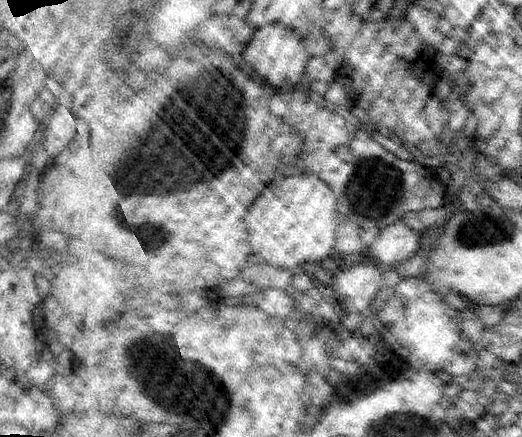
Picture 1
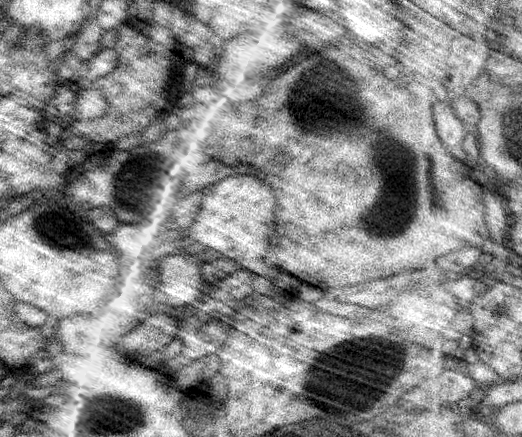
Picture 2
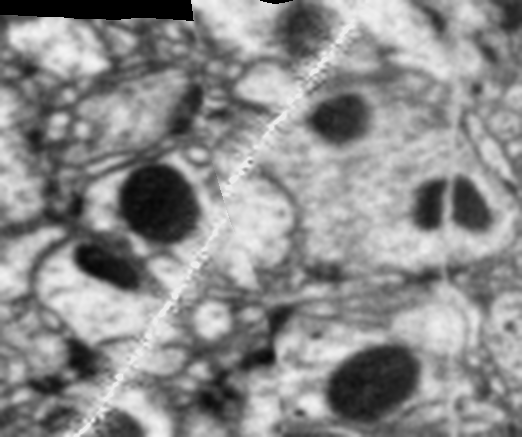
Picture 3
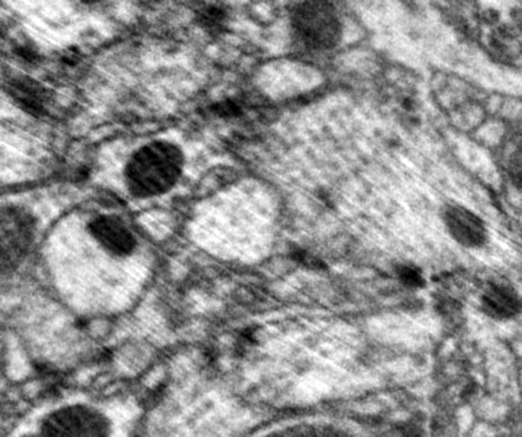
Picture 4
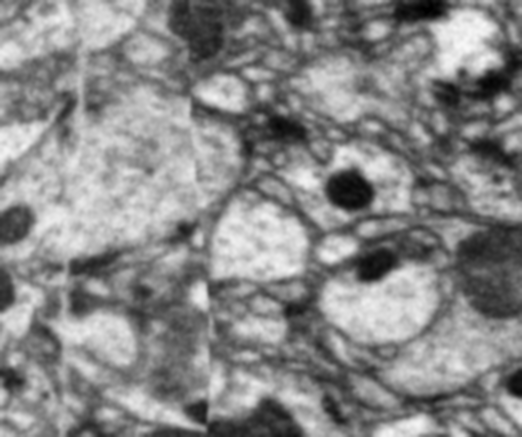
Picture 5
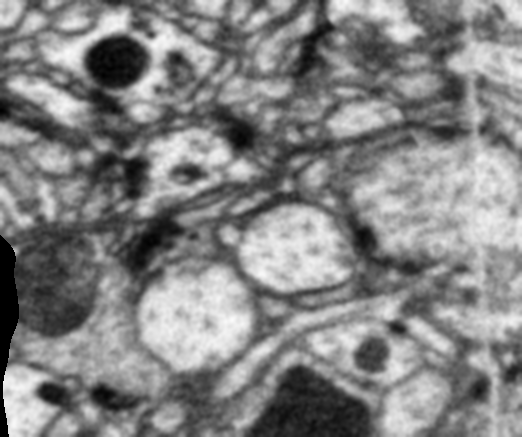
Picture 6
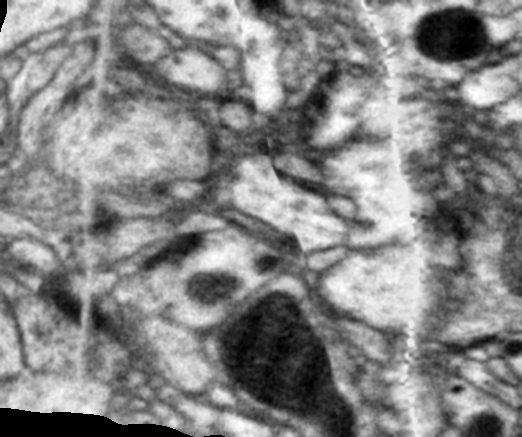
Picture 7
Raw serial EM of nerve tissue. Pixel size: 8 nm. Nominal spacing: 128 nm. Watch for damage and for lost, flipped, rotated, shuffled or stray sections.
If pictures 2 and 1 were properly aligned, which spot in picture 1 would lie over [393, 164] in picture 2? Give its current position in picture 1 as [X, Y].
[127, 188]

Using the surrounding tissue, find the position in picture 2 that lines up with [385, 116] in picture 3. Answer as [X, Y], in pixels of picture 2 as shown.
[360, 95]

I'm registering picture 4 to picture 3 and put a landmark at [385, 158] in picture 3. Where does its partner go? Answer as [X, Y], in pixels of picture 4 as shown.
[363, 147]

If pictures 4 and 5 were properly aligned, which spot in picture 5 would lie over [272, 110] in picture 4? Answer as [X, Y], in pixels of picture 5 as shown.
[242, 118]

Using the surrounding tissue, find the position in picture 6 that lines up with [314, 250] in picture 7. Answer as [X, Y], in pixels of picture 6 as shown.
[274, 291]

